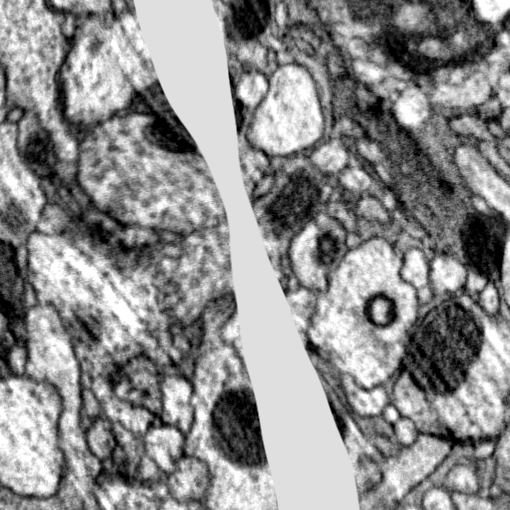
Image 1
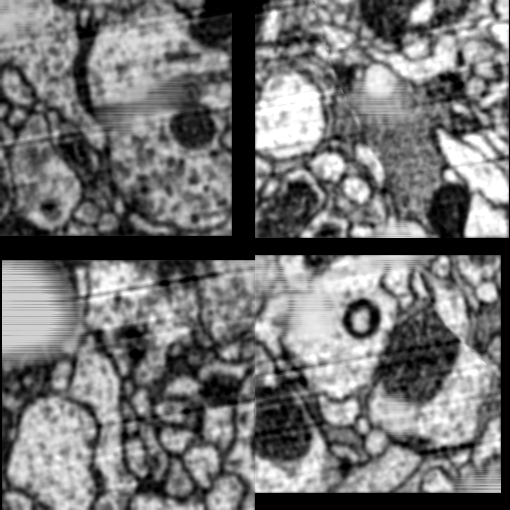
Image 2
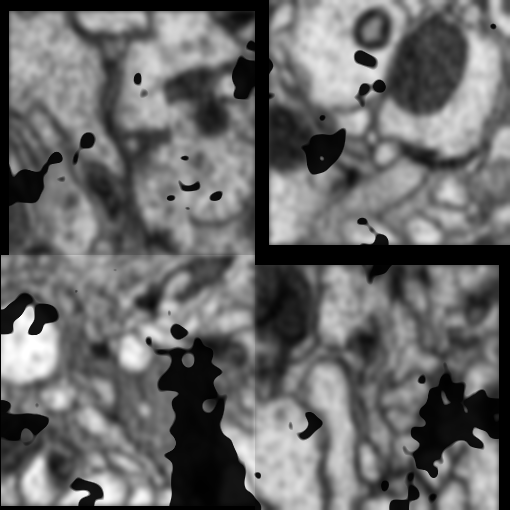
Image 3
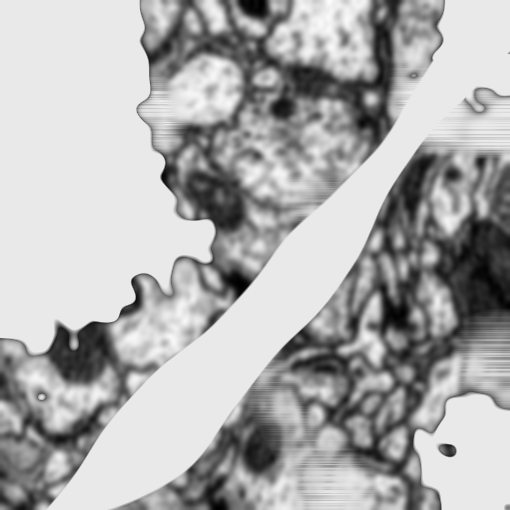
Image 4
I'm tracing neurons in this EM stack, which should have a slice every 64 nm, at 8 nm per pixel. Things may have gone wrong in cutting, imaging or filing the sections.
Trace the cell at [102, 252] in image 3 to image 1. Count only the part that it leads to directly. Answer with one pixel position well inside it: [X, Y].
[55, 220]

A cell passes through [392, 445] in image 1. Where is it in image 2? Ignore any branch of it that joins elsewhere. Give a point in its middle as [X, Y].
[348, 455]

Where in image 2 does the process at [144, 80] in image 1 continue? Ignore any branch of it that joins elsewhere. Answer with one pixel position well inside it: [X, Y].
[133, 54]

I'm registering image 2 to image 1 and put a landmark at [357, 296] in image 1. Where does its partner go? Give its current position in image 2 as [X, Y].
[338, 304]

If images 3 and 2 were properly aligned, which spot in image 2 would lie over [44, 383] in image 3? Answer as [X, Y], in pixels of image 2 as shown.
[312, 154]

